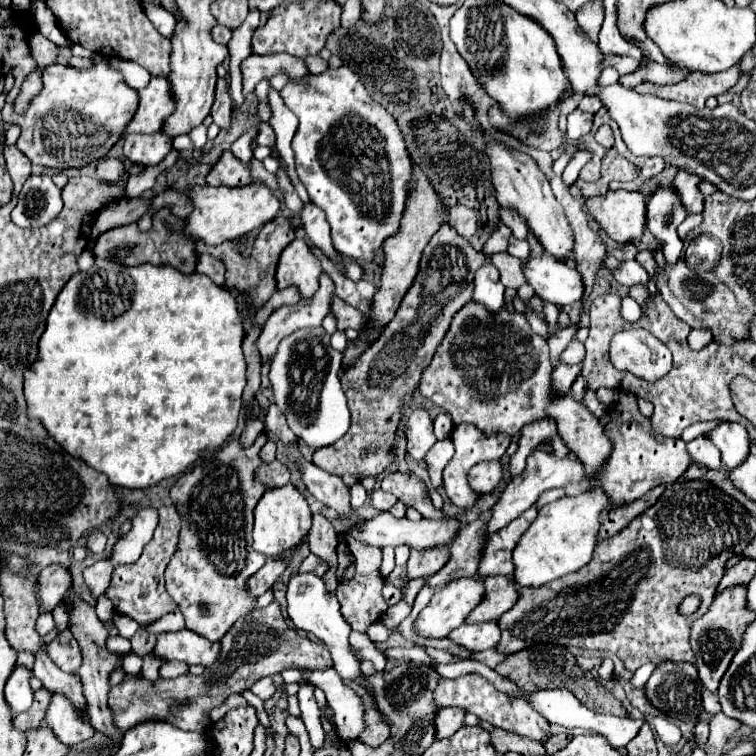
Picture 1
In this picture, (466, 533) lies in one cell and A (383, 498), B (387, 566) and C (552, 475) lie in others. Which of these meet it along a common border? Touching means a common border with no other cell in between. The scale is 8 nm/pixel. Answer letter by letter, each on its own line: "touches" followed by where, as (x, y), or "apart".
A: apart
B: apart
C: touches (486, 522)

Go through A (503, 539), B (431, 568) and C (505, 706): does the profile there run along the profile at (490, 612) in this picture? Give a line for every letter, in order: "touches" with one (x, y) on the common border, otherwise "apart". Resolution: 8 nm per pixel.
A: touches (497, 574)
B: apart
C: apart

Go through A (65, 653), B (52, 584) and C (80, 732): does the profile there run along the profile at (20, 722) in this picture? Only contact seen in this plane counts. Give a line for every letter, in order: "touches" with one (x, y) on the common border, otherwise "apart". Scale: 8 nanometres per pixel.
A: apart
B: apart
C: touches (46, 709)

